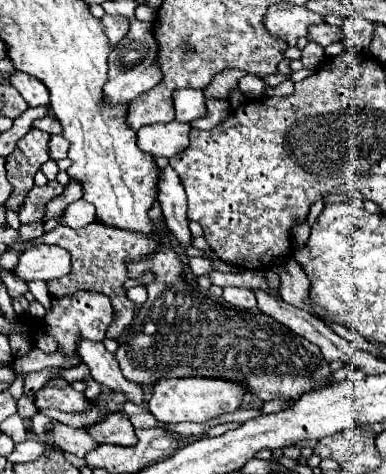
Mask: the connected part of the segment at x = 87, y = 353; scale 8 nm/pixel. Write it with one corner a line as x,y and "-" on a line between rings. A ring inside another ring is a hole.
79,340
77,354
91,368
91,376
93,376
95,382
109,386
117,394
123,394
127,400
131,400
139,408
145,406
145,392
143,392
143,388
123,376
117,358
111,352
105,350
103,342

